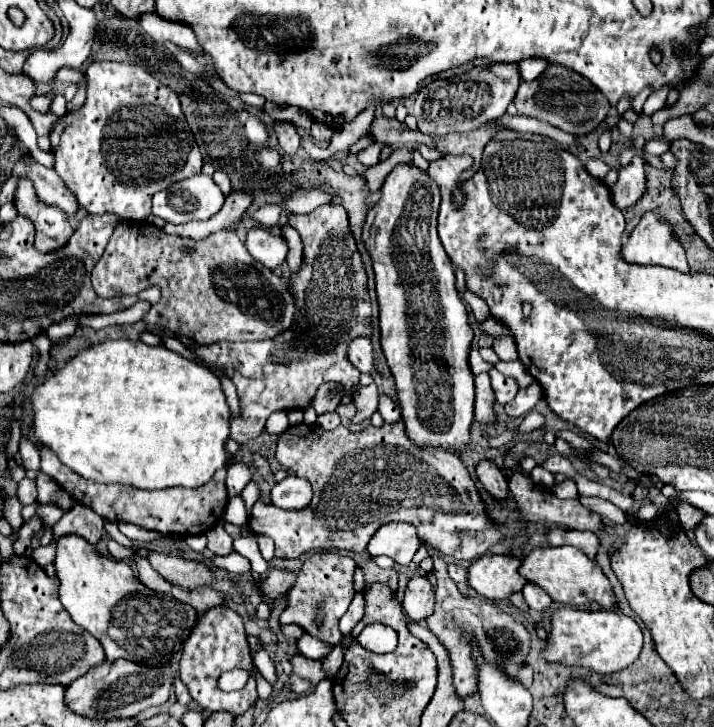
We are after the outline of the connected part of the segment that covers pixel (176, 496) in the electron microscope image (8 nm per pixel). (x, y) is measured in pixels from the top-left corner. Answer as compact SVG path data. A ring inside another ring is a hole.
M37 445L41 453L41 467L45 473L49 473L61 489L65 489L77 503L91 507L97 515L101 515L107 521L127 521L133 525L139 525L149 531L161 531L161 533L183 533L183 535L201 535L211 529L211 523L215 525L219 521L219 501L221 501L221 517L227 507L227 489L225 489L225 469L217 471L209 483L203 487L197 487L195 491L173 487L167 491L139 491L135 487L123 487L123 485L105 485L87 481L79 475L75 475L71 469L67 469L59 457L47 449L47 445Z

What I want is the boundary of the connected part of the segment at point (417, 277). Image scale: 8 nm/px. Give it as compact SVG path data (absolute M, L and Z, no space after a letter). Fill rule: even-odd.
M399 163L381 187L381 199L367 211L363 225L363 243L373 263L377 301L379 301L379 329L381 349L389 371L395 379L401 419L407 437L417 447L443 447L447 451L467 449L471 441L473 423L473 373L469 369L469 347L473 331L463 301L455 291L453 263L443 251L437 235L437 211L441 191L435 179L413 163Z

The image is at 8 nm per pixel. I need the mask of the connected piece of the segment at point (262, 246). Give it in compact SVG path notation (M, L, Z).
M255 227L249 231L245 247L253 255L253 259L271 269L277 269L285 261L289 251L287 241L279 233L271 233L263 227Z

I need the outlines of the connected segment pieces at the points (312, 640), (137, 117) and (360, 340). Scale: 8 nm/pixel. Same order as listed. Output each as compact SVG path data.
M307 631L295 641L295 647L297 647L297 653L301 653L307 659L325 659L333 649L333 645L309 635Z
M95 61L91 63L87 69L85 69L85 79L87 79L87 99L85 99L85 105L71 113L71 115L63 115L53 131L51 131L51 151L55 151L55 171L57 175L63 179L63 183L67 185L67 189L75 195L77 203L87 209L87 213L91 215L103 215L103 213L113 213L113 215L119 215L121 219L147 219L151 215L151 197L153 193L157 191L163 191L167 189L169 185L177 183L177 181L183 181L183 179L189 179L197 173L201 173L201 167L203 167L203 157L201 157L201 151L193 139L193 133L181 113L181 105L179 105L179 99L177 99L177 93L171 91L169 87L165 87L159 79L155 79L153 75L149 75L147 71L143 71L139 65L131 65L131 63L113 63L113 61Z
M355 337L347 343L345 349L347 359L357 367L361 373L371 373L373 371L373 347L367 337Z

